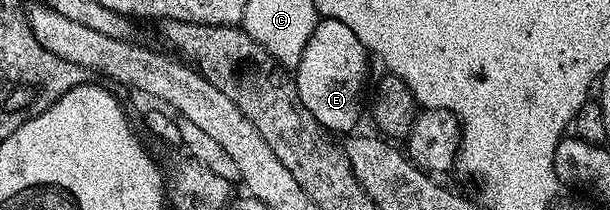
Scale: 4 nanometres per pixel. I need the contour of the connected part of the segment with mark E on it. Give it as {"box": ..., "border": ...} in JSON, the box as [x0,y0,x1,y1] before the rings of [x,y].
{"box":[295,18,371,131],"border":[[[321,18],[318,21],[295,67],[295,89],[297,100],[304,104],[307,112],[311,112],[311,116],[315,116],[315,120],[326,131],[356,131],[353,129],[361,118],[361,93],[365,90],[369,61],[371,58],[364,44],[359,36],[355,36],[355,32],[351,32],[351,28],[347,28],[347,24],[339,24],[339,20],[334,18]]]}

